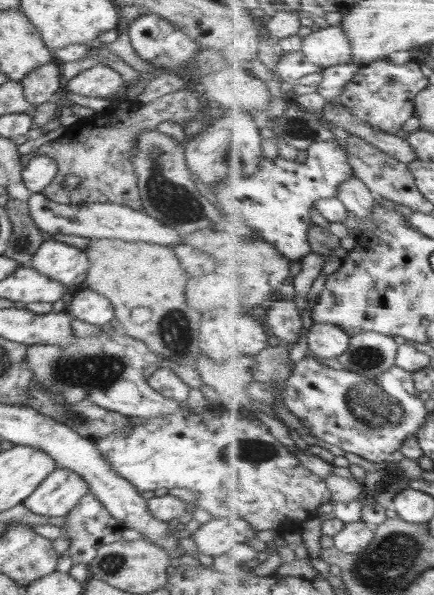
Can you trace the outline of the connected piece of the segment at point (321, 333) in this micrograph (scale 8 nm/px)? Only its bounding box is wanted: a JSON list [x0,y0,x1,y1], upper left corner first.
[308,323,352,358]

